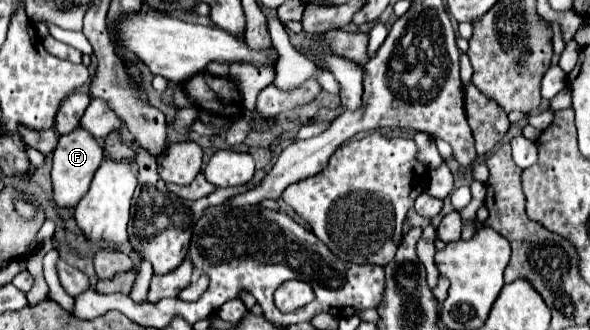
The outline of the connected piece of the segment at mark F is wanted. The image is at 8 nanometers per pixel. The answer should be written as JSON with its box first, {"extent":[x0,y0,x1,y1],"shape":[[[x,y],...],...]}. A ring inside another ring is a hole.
{"extent":[52,128,104,208],"shape":[[[78,128],[66,136],[60,136],[52,160],[54,160],[54,166],[52,166],[54,204],[60,208],[74,208],[82,200],[82,196],[88,192],[94,172],[98,170],[100,162],[104,160],[104,150],[98,146],[94,136],[90,136],[90,132]]]}

